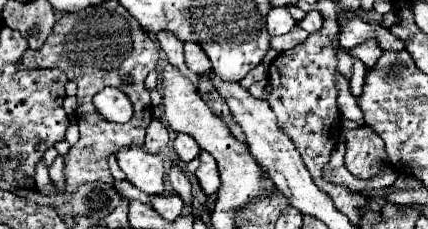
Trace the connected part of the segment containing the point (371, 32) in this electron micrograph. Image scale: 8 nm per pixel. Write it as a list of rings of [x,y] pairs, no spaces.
[[[353,18],[349,22],[343,22],[341,32],[341,46],[353,48],[367,40],[377,40],[377,44],[385,50],[403,50],[405,42],[401,38],[395,38],[389,28],[381,24],[367,24],[361,18]]]

